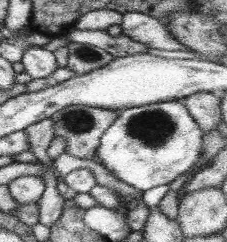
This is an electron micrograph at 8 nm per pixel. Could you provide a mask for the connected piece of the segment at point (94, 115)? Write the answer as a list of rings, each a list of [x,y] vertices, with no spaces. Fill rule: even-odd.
[[[83,105],[68,106],[50,116],[54,122],[54,137],[65,140],[65,153],[87,160],[98,150],[101,136],[119,116],[119,111]]]

